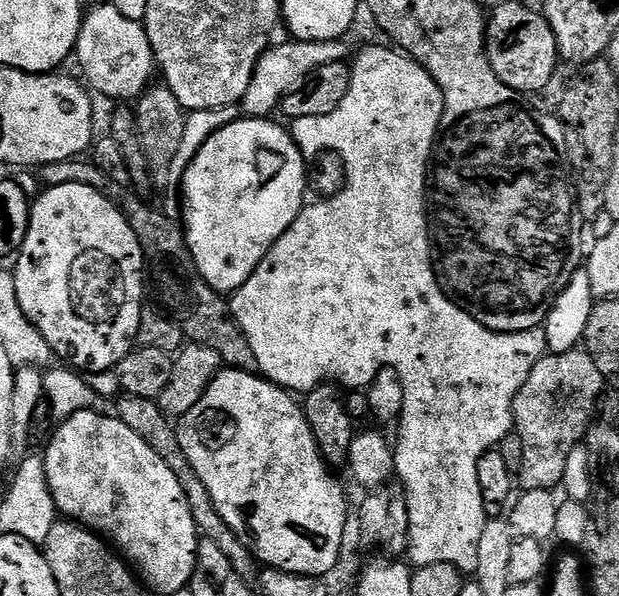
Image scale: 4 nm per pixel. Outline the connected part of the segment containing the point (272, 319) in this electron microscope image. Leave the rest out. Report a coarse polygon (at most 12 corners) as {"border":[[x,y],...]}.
{"border":[[390,48],[296,121],[346,189],[228,307],[291,394],[404,390],[409,563],[476,570],[476,470],[546,333],[438,282],[440,86]]}

